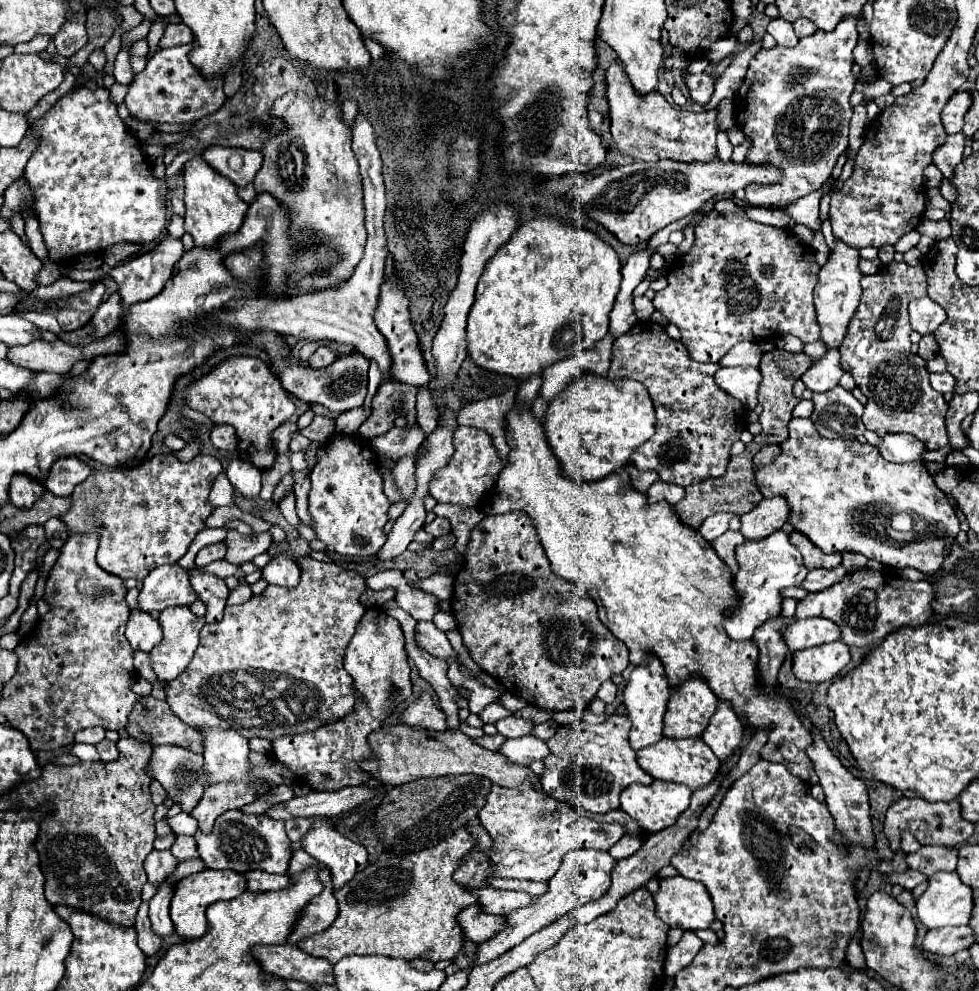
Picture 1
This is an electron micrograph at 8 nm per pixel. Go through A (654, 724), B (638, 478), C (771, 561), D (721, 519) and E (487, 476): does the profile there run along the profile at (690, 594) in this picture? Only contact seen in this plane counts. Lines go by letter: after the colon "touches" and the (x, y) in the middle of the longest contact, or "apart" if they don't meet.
A: touches (660, 662)
B: touches (632, 483)
C: touches (729, 613)
D: touches (703, 537)
E: touches (497, 478)

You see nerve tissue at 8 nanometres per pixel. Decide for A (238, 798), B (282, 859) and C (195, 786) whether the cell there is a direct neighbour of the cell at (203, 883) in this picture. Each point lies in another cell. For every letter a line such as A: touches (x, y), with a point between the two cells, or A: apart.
A: apart
B: touches (224, 869)
C: apart

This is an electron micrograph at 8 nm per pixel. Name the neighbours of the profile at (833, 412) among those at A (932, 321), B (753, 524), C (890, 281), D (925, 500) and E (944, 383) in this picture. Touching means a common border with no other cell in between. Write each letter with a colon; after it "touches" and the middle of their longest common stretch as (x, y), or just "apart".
A: apart
B: apart
C: touches (862, 419)
D: touches (825, 436)
E: apart

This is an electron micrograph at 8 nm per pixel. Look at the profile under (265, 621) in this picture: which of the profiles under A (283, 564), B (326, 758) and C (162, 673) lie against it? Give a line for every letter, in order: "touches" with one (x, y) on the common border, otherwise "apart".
A: touches (293, 586)
B: touches (352, 686)
C: touches (191, 658)

